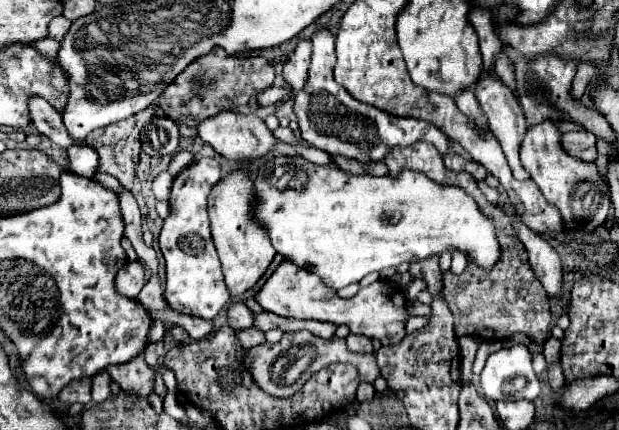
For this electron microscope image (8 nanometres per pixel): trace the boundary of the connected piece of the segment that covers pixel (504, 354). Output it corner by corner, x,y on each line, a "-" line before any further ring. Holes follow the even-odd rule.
515,344
513,348
501,348
487,358
481,372
481,388
487,400
535,400
541,386
533,372
531,354
527,346
-
515,376
527,378
527,386
521,392
511,392
509,382

